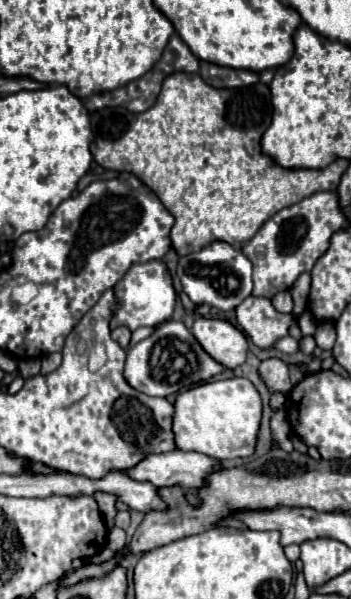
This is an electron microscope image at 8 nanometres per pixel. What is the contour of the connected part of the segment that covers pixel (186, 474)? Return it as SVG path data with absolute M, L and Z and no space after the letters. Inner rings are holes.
M172 450L164 454L148 454L124 472L132 480L150 482L154 486L180 484L184 488L200 488L204 476L218 468L218 460L212 460L206 454Z

